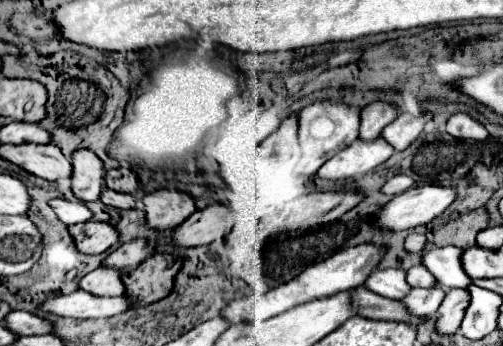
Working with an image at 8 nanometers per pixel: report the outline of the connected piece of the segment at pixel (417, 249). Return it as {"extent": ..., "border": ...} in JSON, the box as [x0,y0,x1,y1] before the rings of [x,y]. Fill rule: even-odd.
{"extent":[406,234,426,256],"border":[[[410,234],[406,238],[406,252],[414,254],[414,256],[422,256],[424,248],[426,248],[426,236],[424,234]]]}

